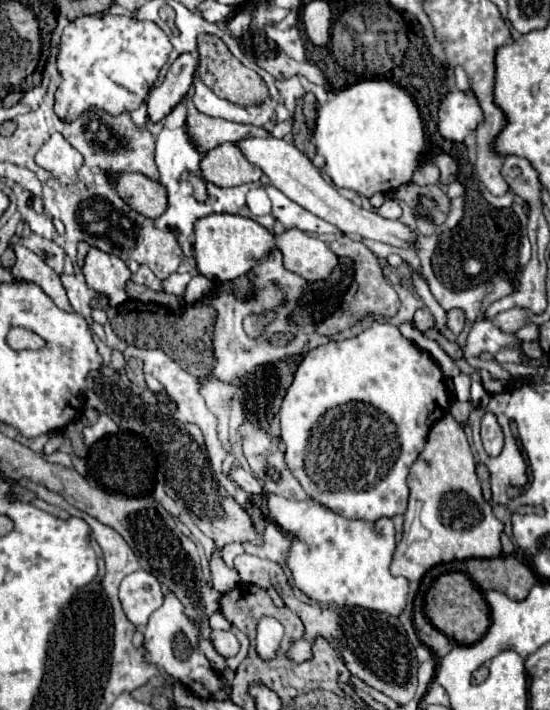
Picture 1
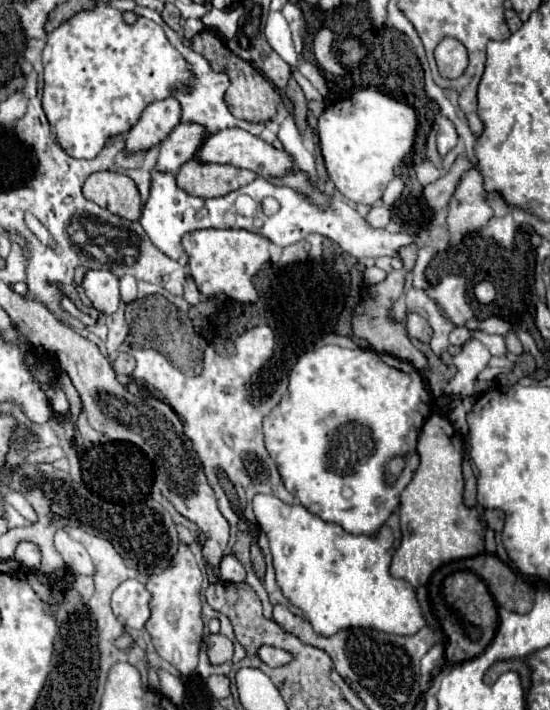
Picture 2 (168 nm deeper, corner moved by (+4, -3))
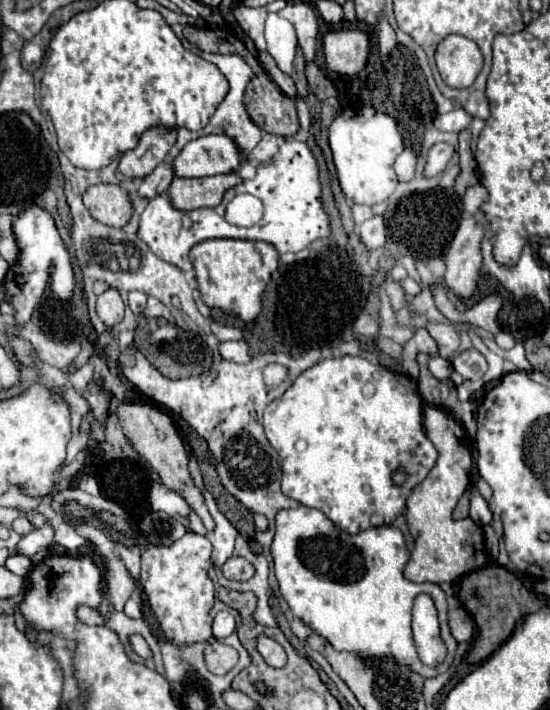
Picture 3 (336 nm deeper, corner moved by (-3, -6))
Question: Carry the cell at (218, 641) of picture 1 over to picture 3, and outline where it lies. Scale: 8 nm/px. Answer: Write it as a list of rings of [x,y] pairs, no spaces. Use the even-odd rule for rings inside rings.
[[[216,640],[214,644],[208,644],[204,648],[204,658],[206,658],[206,666],[210,672],[228,674],[238,662],[238,652],[232,646]]]

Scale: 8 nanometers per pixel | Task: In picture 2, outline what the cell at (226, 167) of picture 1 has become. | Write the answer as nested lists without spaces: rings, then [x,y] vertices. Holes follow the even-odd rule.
[[[199,159],[187,161],[177,171],[177,183],[191,195],[197,197],[221,197],[227,195],[247,183],[251,183],[257,175],[249,169],[219,165],[219,163],[199,163]]]

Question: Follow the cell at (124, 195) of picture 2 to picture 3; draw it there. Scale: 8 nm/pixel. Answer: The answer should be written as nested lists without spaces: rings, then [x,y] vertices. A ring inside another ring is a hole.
[[[94,184],[84,192],[84,206],[92,218],[114,228],[122,228],[132,214],[128,192],[118,184]]]

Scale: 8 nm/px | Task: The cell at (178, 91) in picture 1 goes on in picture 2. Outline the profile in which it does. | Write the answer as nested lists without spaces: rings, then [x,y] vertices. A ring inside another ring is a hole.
[[[173,95],[171,99],[161,99],[147,105],[141,119],[127,133],[125,149],[129,153],[135,153],[141,149],[149,149],[155,143],[167,139],[173,127],[181,121],[179,115],[181,115],[179,101]]]

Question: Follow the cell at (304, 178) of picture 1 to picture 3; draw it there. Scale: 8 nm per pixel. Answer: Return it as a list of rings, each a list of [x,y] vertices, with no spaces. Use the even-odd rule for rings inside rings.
[[[200,136],[188,142],[180,154],[172,160],[174,176],[178,178],[206,178],[216,174],[228,174],[242,162],[232,138],[220,136]]]

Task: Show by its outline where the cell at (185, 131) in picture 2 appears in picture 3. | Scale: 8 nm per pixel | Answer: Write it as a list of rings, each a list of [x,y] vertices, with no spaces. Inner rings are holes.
[[[170,162],[156,166],[156,170],[140,182],[138,196],[150,200],[150,198],[156,198],[158,194],[164,194],[168,190],[172,178],[174,178],[174,170],[172,170]]]

